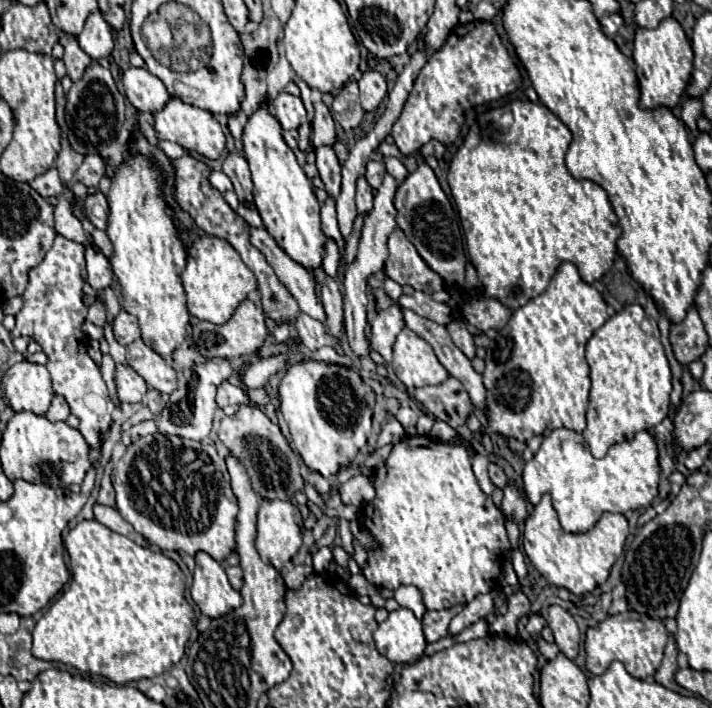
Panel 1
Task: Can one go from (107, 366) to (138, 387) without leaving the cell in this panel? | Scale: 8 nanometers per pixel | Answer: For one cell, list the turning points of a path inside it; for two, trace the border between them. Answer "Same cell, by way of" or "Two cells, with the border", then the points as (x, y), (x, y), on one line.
Two cells, with the border (117, 366), (115, 382), (118, 397), (120, 397), (120, 401), (122, 402)

